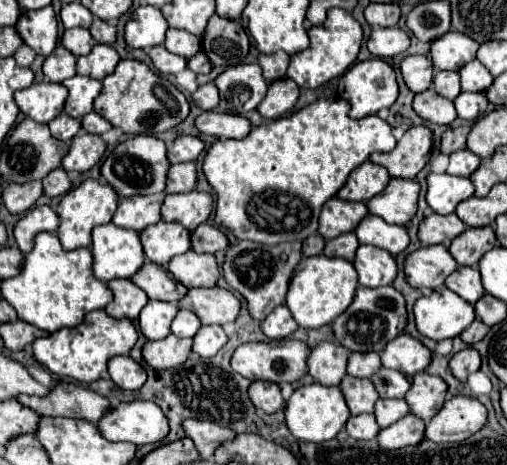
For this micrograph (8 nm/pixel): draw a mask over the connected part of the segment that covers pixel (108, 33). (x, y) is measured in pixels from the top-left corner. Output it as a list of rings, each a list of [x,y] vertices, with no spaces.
[[[94,19],[88,31],[90,31],[90,35],[92,35],[92,39],[96,43],[112,45],[116,41],[116,27],[114,27],[114,23],[108,23],[108,21],[102,21],[102,19]]]

